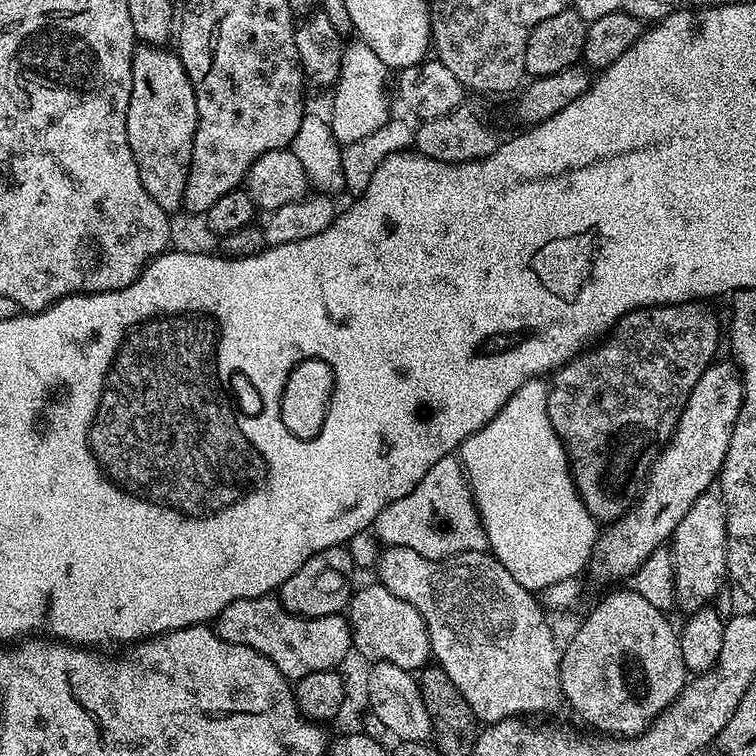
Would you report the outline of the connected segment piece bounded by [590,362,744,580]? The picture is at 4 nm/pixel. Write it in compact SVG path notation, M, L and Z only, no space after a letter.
M713 362L702 374L702 378L698 378L684 407L676 432L661 452L660 457L652 464L652 470L648 474L639 500L633 504L626 515L611 521L605 527L608 529L605 532L603 529L597 535L596 550L590 561L590 572L593 572L598 579L620 580L623 576L631 577L656 550L665 547L671 541L678 522L682 522L682 518L686 518L686 510L690 510L690 506L694 506L697 498L704 495L717 483L720 468L726 458L726 450L730 450L732 428L736 424L744 397L744 381L740 379L740 369L732 362L720 363Z

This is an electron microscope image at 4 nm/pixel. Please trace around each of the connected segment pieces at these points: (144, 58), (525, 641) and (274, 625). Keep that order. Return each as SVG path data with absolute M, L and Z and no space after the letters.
M140 46L133 51L126 134L146 194L150 194L164 212L172 214L184 203L184 187L198 126L198 106L194 86L190 86L179 55L168 50L164 46Z
M406 546L385 547L379 553L379 570L379 583L383 584L386 590L390 590L390 594L410 602L410 606L414 606L418 610L418 614L422 614L422 618L428 627L428 641L432 647L432 656L435 663L446 674L450 674L450 682L454 682L454 686L458 686L462 698L466 698L470 710L474 710L477 721L495 722L513 718L532 718L535 712L552 712L559 704L562 704L560 690L560 658L562 652L558 644L556 648L556 640L552 637L552 628L548 625L547 618L544 617L546 615L545 609L533 593L527 592L525 588L518 586L518 582L514 582L514 574L510 574L510 570L506 570L506 566L502 566L502 562L495 556L487 551L463 552L457 556L448 556L445 560L431 560L430 558L422 558L422 554L417 554L414 550L406 550Z
M272 594L230 602L230 606L216 617L214 631L226 642L241 644L262 654L292 682L311 672L339 669L348 652L353 651L352 625L348 623L347 615L301 620L299 616L291 616Z

